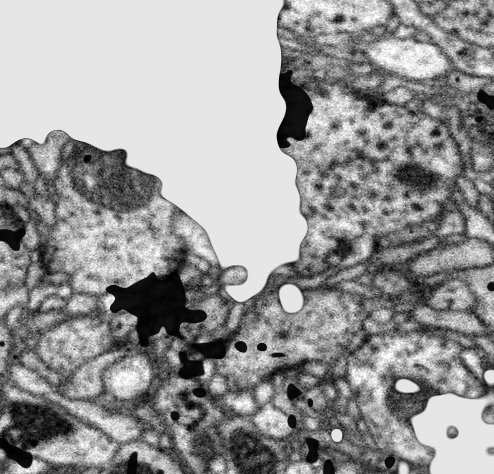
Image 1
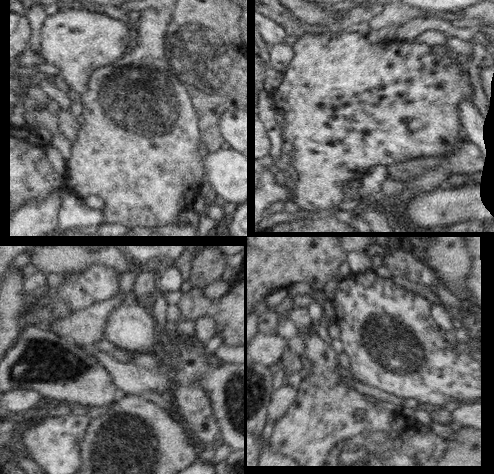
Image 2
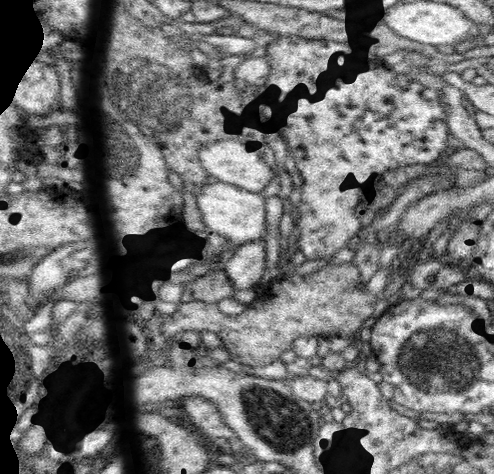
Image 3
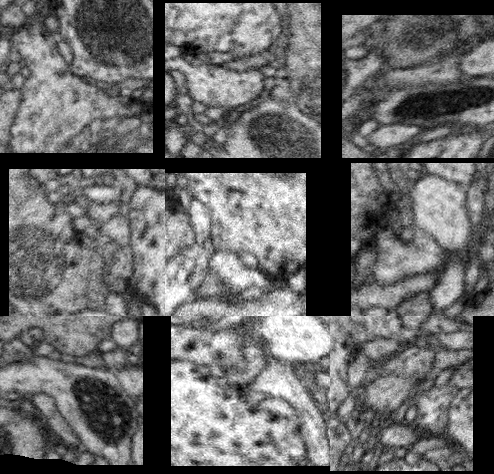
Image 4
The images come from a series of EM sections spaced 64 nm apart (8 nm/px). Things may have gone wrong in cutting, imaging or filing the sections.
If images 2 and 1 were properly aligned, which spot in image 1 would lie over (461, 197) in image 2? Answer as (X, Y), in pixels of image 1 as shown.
(444, 253)

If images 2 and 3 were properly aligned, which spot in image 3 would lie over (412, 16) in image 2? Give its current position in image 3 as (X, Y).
(394, 43)

